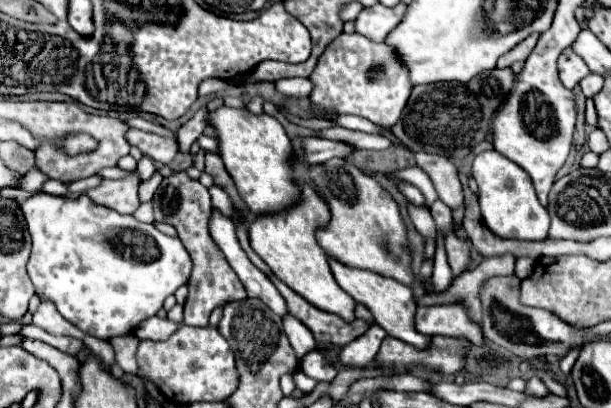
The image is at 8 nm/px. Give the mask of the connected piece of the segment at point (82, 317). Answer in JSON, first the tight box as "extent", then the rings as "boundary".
{"extent":[19,193,191,339],"boundary":[[[35,193],[19,203],[25,215],[27,229],[33,239],[33,251],[27,263],[29,279],[37,297],[55,303],[57,311],[83,333],[97,339],[113,339],[129,335],[137,325],[153,317],[165,297],[173,295],[191,275],[191,257],[177,237],[163,235],[155,225],[137,221],[133,215],[121,215],[113,209],[93,203],[87,195],[77,199]]]}

